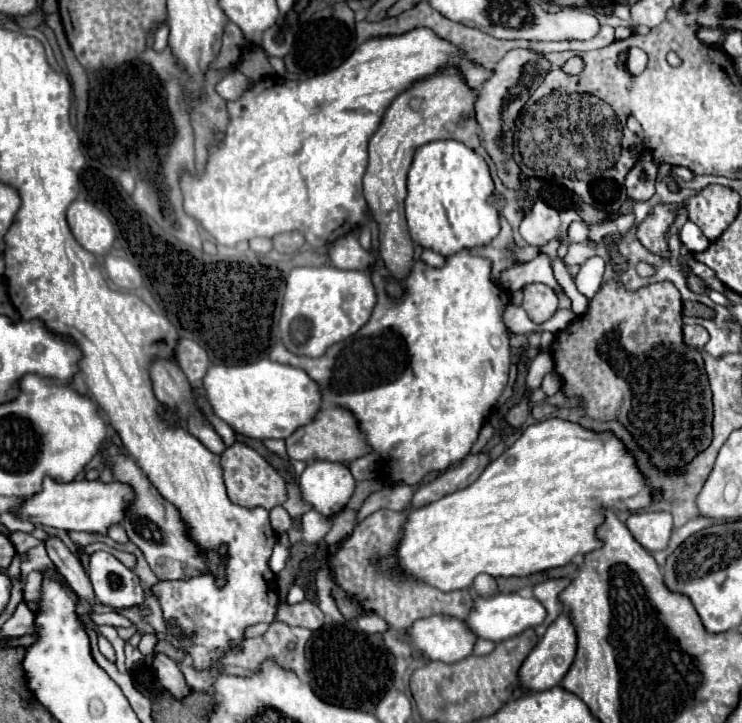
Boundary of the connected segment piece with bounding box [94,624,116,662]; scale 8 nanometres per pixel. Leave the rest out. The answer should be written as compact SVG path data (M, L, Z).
M95 624L94 630L98 634L98 647L101 653L110 661L115 662L115 651L111 645L111 643L108 643L109 641L102 636L98 630L97 630L97 625Z

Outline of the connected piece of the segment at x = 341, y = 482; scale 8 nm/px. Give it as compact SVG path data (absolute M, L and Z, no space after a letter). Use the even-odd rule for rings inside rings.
M314 461L300 479L304 499L322 515L332 517L342 511L354 493L356 481L350 469L342 463Z

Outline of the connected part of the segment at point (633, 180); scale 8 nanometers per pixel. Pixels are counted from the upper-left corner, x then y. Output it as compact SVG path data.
M642 155L642 159L636 163L636 167L626 177L628 197L632 197L634 201L650 199L654 195L656 173L658 173L658 165L652 161L652 157Z

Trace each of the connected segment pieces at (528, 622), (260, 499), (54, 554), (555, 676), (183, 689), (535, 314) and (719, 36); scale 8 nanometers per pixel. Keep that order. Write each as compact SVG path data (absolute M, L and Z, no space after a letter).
M498 593L490 599L476 597L466 623L478 637L498 643L498 641L504 641L504 639L510 639L510 637L522 633L524 629L534 629L544 619L546 619L546 609L538 599L522 597L520 593Z
M236 441L232 447L228 447L222 453L220 459L222 459L222 469L224 469L226 491L232 503L242 505L242 507L264 507L270 511L272 507L282 505L286 501L284 479L274 471L274 467L262 455L258 455L248 445L242 445Z
M48 537L44 541L44 545L46 545L46 551L48 551L48 557L56 565L56 569L64 575L64 579L74 589L74 593L80 599L88 601L90 607L94 607L96 597L94 597L94 591L92 591L92 583L90 583L82 563L80 563L80 559L62 543L60 537Z
M560 613L560 617L548 627L546 635L538 641L538 645L532 649L532 653L526 657L526 661L520 667L520 681L530 691L546 691L562 683L564 675L568 673L574 655L576 655L576 629L566 613Z
M154 655L154 669L158 673L158 679L162 683L162 687L174 695L176 699L184 699L186 695L190 695L192 687L186 683L180 667L166 655Z
M530 283L524 287L524 311L536 323L548 321L558 309L556 293L544 283Z
M700 29L700 33L698 33L698 37L704 41L704 43L708 43L708 45L722 45L724 43L724 31L720 31L720 29Z

